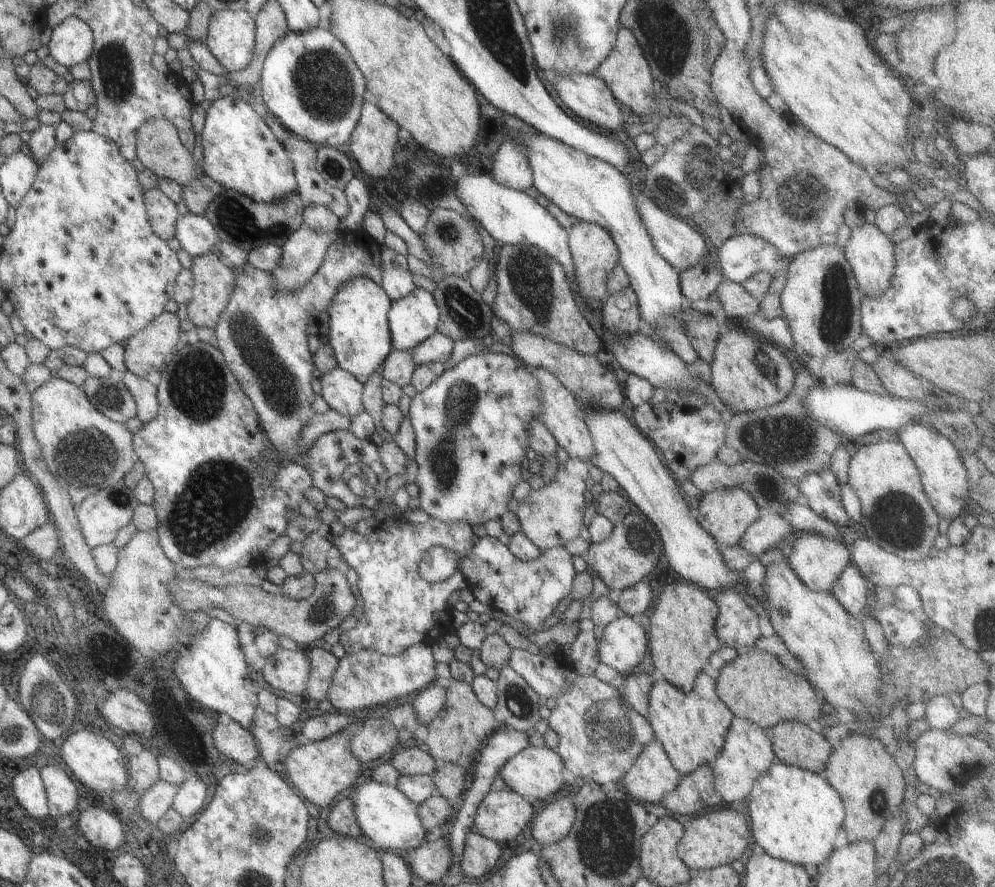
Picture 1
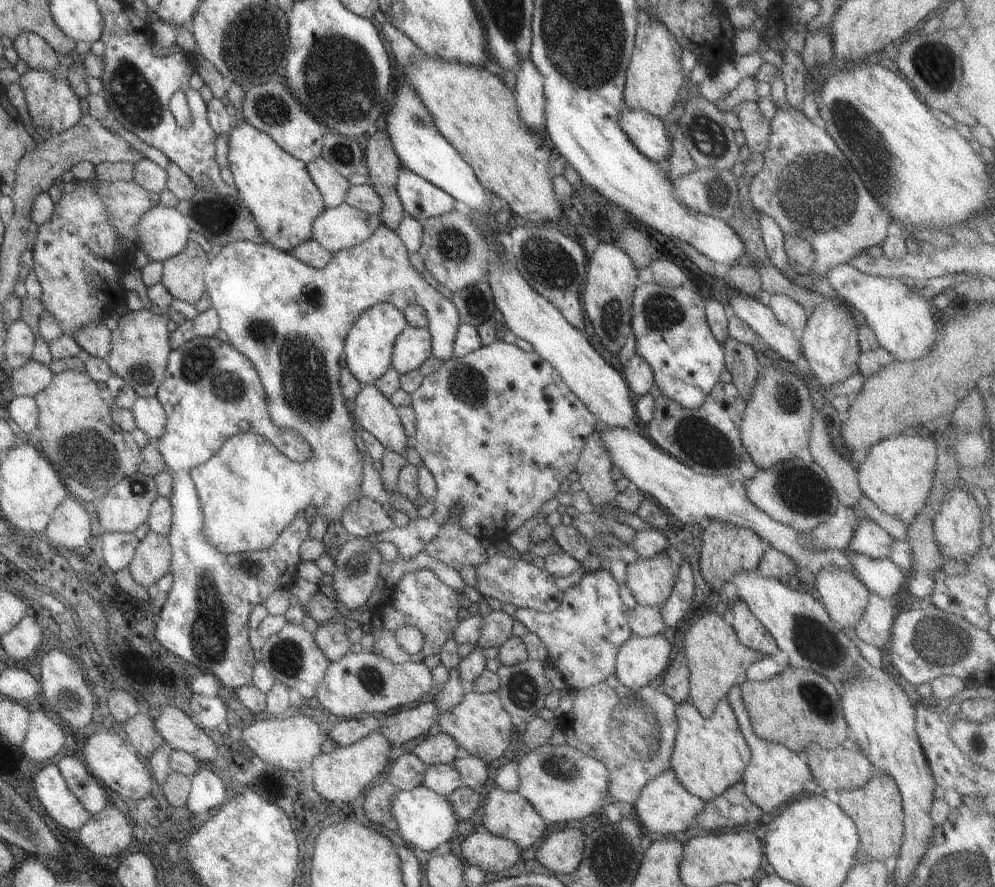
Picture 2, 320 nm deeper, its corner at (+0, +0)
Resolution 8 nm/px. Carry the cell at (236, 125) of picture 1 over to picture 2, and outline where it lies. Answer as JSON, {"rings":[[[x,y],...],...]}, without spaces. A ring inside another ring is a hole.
{"rings":[[[239,117],[239,120],[241,121],[235,126],[234,122],[232,123],[228,137],[227,166],[232,174],[232,184],[245,208],[251,213],[251,218],[264,242],[278,251],[287,253],[300,242],[311,239],[311,221],[319,216],[320,212],[325,211],[326,206],[301,159],[288,155],[268,134],[259,132],[243,118]]]}

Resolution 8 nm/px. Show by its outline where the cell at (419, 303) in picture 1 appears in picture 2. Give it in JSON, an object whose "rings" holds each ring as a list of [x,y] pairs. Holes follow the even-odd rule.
{"rings":[[[407,325],[395,339],[392,346],[390,368],[399,374],[411,372],[421,366],[430,355],[430,334],[428,328]]]}

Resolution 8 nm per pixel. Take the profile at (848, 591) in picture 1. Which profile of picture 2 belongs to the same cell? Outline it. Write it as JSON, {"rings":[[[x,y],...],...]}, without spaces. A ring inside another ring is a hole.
{"rings":[[[869,592],[865,610],[856,621],[853,633],[865,644],[871,644],[880,651],[885,647],[887,649],[891,623],[896,613],[893,602]]]}

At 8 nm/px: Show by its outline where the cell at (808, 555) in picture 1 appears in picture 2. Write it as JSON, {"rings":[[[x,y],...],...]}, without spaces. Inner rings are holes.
{"rings":[[[824,566],[815,576],[815,590],[831,620],[840,628],[853,630],[865,610],[869,591],[851,573]]]}

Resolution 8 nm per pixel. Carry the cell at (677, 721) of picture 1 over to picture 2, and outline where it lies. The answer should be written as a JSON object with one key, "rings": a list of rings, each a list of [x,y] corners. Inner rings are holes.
{"rings":[[[724,698],[718,700],[711,716],[701,716],[688,699],[675,707],[674,717],[678,727],[670,768],[687,792],[707,802],[741,780],[744,768],[750,761],[750,750]]]}

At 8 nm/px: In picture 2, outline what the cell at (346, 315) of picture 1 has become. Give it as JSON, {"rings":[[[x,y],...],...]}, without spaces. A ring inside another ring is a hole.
{"rings":[[[377,303],[364,310],[353,321],[345,338],[343,360],[348,371],[361,384],[372,383],[390,368],[392,346],[397,335],[407,326],[404,314],[392,304]]]}

